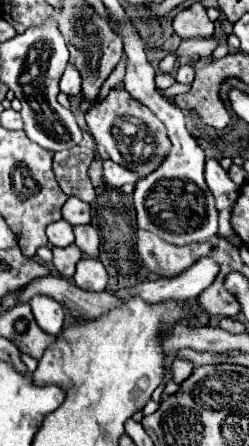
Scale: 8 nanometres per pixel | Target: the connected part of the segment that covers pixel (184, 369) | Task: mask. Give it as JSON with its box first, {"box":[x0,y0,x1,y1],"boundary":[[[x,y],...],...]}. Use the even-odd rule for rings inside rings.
{"box":[171,359,195,383],"boundary":[[[175,359],[173,367],[171,367],[173,381],[177,381],[177,383],[185,381],[185,379],[193,373],[193,369],[195,369],[195,365],[193,365],[193,363],[189,363],[189,361],[185,361],[185,359]]]}

